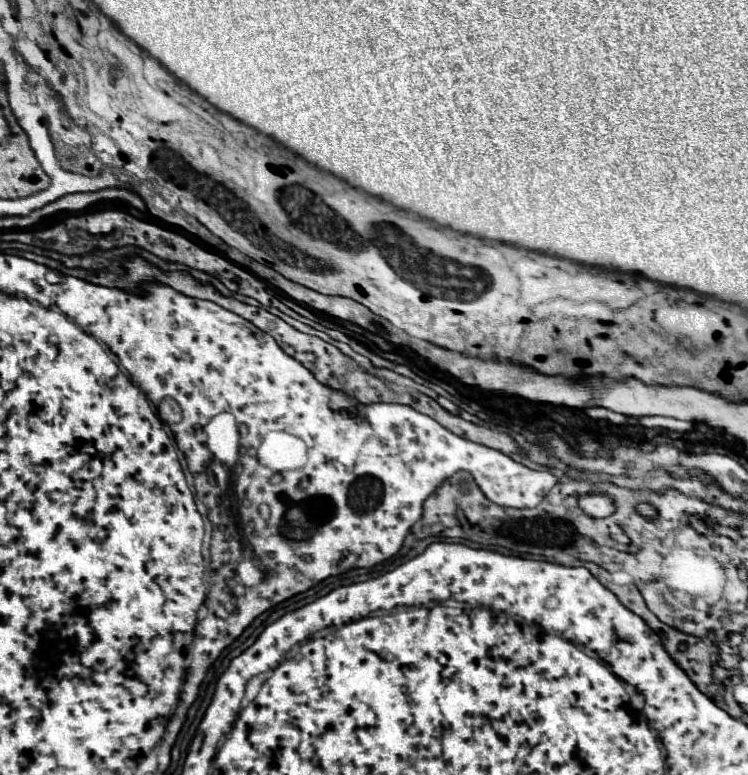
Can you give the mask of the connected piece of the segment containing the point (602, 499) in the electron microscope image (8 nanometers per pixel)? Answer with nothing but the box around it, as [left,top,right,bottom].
[578,492,616,518]

